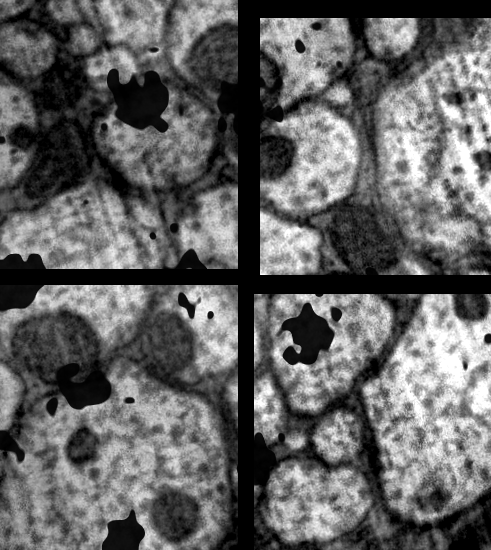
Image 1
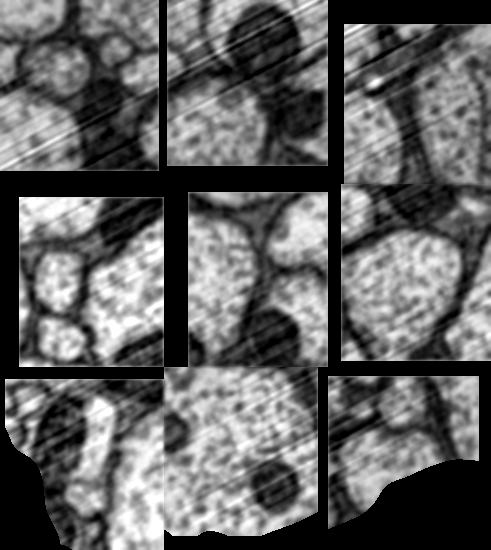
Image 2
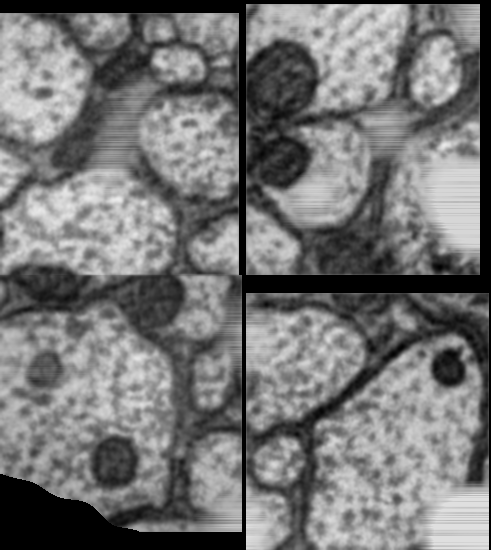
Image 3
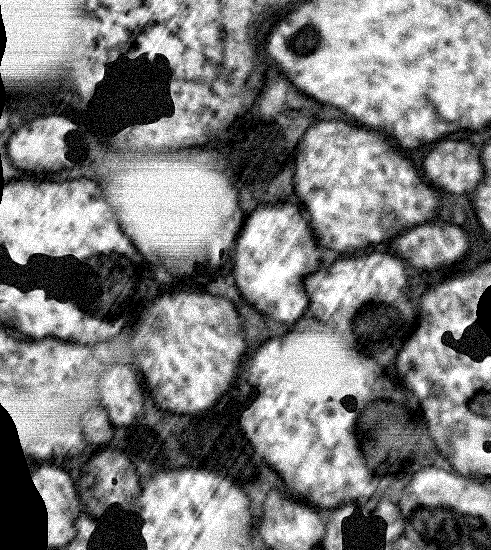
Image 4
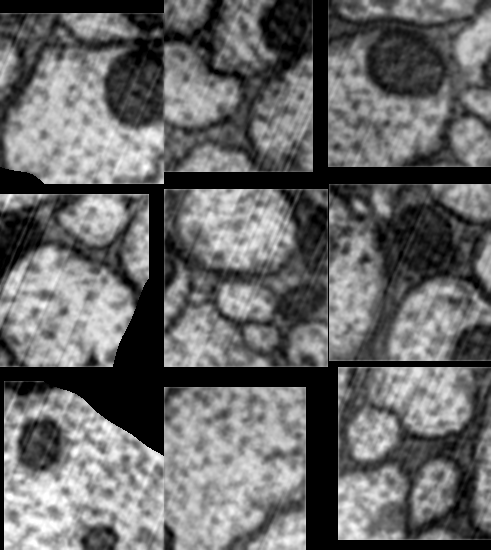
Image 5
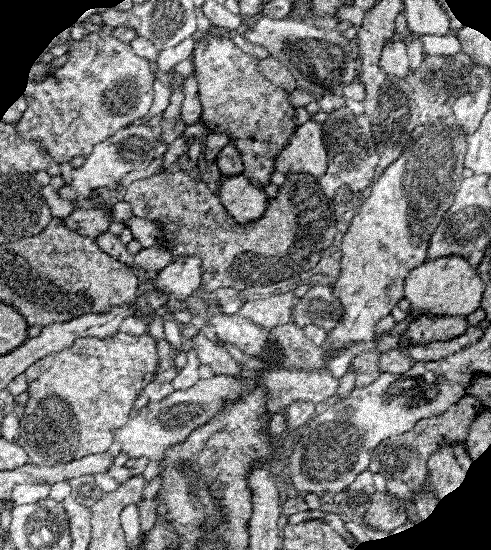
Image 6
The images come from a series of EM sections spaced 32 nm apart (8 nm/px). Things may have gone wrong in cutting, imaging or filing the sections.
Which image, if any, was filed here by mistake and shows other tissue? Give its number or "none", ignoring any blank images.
6

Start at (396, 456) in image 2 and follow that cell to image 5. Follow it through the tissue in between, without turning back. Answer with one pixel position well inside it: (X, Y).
(433, 390)

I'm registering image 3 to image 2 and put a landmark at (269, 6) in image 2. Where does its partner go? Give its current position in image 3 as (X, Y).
(302, 51)

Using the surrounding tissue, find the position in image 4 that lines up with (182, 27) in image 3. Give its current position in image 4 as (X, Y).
(85, 404)

